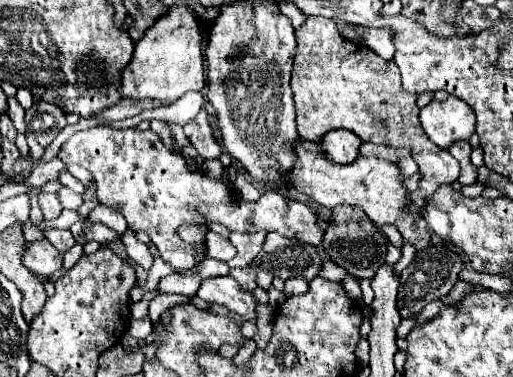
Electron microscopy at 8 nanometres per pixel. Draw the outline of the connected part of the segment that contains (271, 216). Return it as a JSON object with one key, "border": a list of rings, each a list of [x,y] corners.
{"border":[[[92,127],[92,129],[72,135],[60,147],[58,157],[64,163],[78,163],[78,165],[86,167],[94,177],[98,201],[102,205],[110,205],[110,207],[118,209],[124,215],[124,219],[128,221],[128,227],[132,231],[146,231],[150,241],[158,247],[160,257],[166,263],[170,263],[176,271],[194,267],[196,255],[198,255],[194,245],[190,245],[178,237],[178,227],[184,223],[190,223],[190,225],[194,223],[202,229],[208,229],[208,225],[212,225],[212,223],[220,223],[220,225],[228,227],[230,231],[240,231],[240,233],[276,231],[280,235],[286,235],[288,239],[298,239],[298,241],[312,243],[312,245],[320,245],[322,237],[324,237],[324,229],[320,229],[320,225],[318,225],[318,215],[308,205],[304,205],[300,201],[286,199],[278,191],[266,191],[260,195],[258,201],[246,201],[236,195],[236,189],[232,187],[232,183],[222,181],[222,179],[212,179],[204,171],[194,171],[186,163],[182,153],[166,147],[162,143],[162,139],[150,129],[148,131],[136,131],[136,129],[116,131],[112,127]]]}

